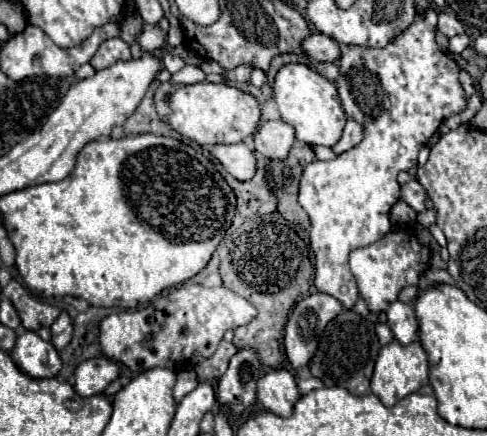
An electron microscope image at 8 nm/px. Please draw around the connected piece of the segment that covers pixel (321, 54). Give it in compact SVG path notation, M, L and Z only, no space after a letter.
M319 31L309 33L309 37L305 37L303 45L305 45L305 53L315 61L337 61L341 55L339 45L331 37L327 37Z

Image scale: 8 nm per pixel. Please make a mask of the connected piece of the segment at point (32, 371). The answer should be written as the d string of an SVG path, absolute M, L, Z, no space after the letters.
M23 331L23 335L19 333L11 359L25 375L33 379L55 377L61 369L57 349L49 341L43 341L35 331Z

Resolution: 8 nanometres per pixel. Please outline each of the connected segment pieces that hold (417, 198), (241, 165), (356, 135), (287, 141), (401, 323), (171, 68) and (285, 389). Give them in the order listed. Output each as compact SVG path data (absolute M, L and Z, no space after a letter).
M411 179L409 183L401 185L401 199L403 199L405 203L409 203L415 211L425 211L425 197L427 197L427 193L425 193L425 189L421 187L419 181Z
M233 143L233 145L213 145L211 155L229 171L235 179L247 181L255 175L257 171L257 161L253 151L243 145L243 143Z
M349 119L349 121L347 121L347 125L345 125L345 129L343 129L341 139L331 147L331 149L333 149L333 153L335 153L335 155L339 155L339 153L343 153L343 151L347 151L347 149L355 147L355 145L361 141L361 135L363 135L361 125L359 125L357 121Z
M263 121L253 139L259 155L269 159L285 159L295 141L295 131L285 121Z
M395 301L387 309L387 325L393 333L393 339L401 345L409 345L417 341L417 319L413 307L409 303Z
M163 53L163 67L169 71L169 73L177 73L179 69L185 67L183 59L177 57L177 55L171 55L171 53Z
M275 369L265 373L257 383L257 399L259 403L279 415L289 417L293 413L293 405L299 401L301 393L297 389L295 377L287 369Z

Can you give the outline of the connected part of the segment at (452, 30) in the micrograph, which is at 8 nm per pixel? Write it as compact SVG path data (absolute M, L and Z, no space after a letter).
M441 11L441 13L439 13L439 31L441 31L443 35L447 35L447 37L453 37L453 35L463 33L465 29L463 29L463 25L457 21L457 17L453 17L453 15L447 13L447 11Z

